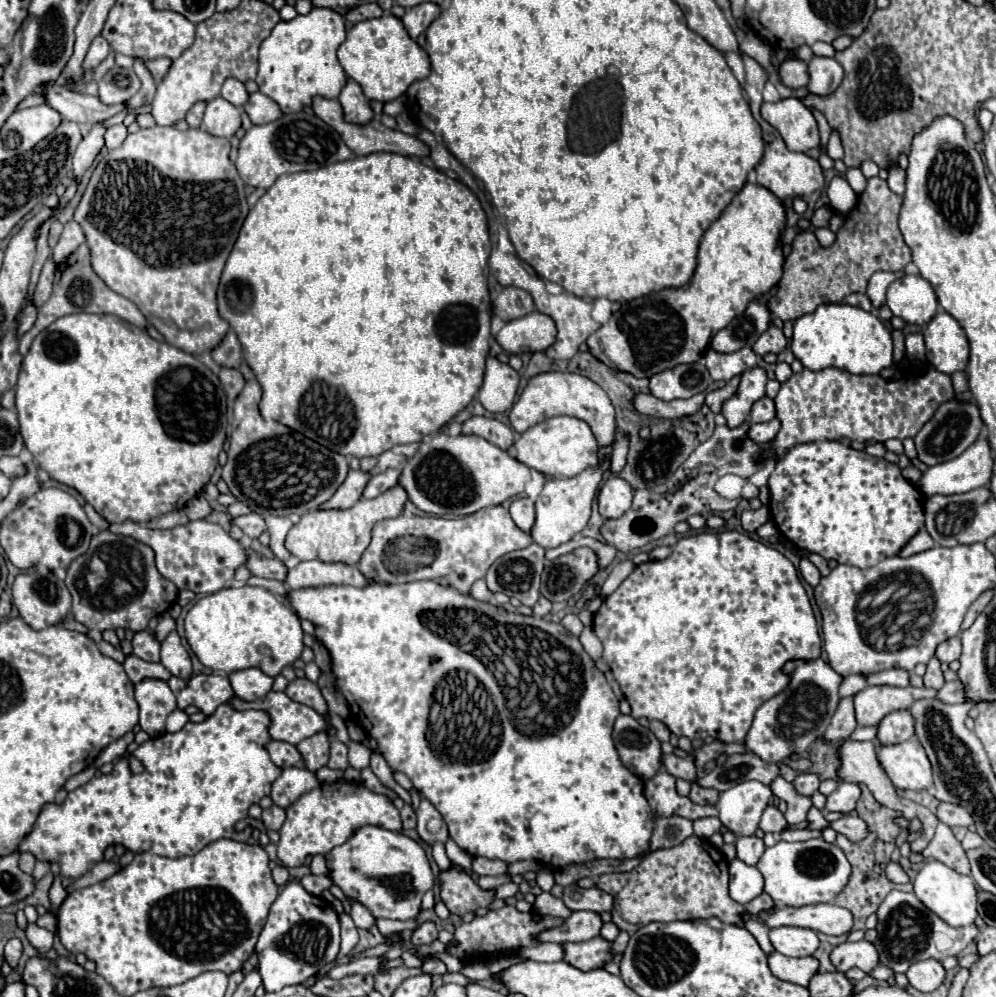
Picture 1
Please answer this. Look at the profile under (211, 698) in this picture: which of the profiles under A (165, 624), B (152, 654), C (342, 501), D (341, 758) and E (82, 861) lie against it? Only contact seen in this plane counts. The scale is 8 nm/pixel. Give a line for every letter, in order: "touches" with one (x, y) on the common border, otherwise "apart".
A: apart
B: apart
C: apart
D: apart
E: touches (217, 707)

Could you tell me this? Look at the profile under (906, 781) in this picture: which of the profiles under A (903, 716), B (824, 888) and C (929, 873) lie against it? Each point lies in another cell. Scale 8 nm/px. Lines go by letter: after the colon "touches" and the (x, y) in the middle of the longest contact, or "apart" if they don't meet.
A: touches (896, 743)
B: apart
C: apart

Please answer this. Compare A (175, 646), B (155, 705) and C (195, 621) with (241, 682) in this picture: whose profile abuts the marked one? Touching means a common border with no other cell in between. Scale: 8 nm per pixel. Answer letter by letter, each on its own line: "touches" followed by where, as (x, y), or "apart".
A: apart
B: apart
C: touches (252, 667)

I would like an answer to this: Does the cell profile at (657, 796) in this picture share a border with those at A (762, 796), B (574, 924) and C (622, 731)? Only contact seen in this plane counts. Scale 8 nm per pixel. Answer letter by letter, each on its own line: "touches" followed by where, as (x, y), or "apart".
A: touches (717, 809)
B: apart
C: touches (652, 775)

